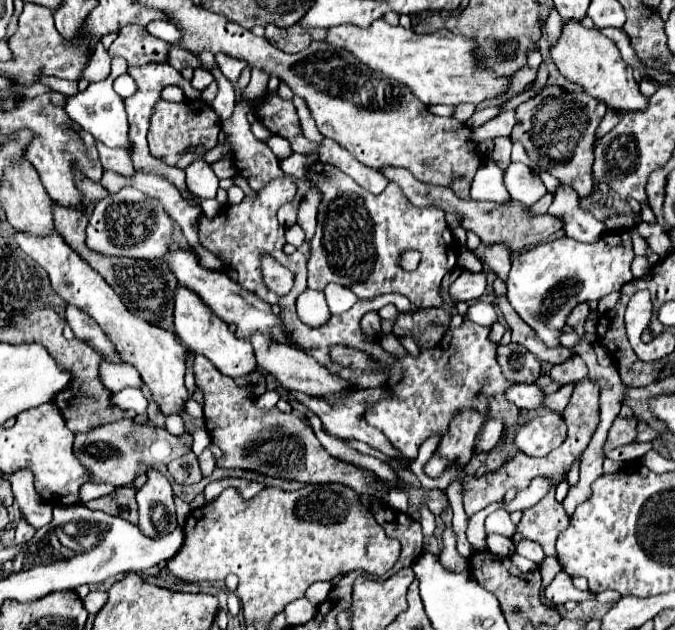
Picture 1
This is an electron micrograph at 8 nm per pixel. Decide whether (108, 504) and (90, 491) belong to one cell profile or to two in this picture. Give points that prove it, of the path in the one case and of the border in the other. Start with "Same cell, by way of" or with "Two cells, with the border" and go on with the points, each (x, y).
Two cells, with the border (85, 504), (90, 502), (90, 500), (112, 494), (116, 487)

